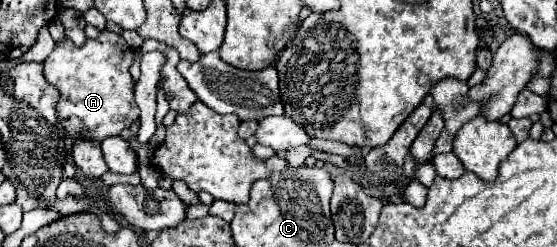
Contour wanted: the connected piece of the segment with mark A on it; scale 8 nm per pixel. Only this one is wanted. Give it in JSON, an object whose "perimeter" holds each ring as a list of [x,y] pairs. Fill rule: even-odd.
{"perimeter":[[[103,30],[95,40],[87,40],[77,48],[71,40],[55,44],[55,50],[43,62],[43,72],[49,84],[61,92],[57,116],[67,134],[75,140],[105,140],[119,136],[125,128],[139,120],[137,104],[133,100],[133,86],[129,68],[133,64],[133,52],[127,42],[109,30]]]}

